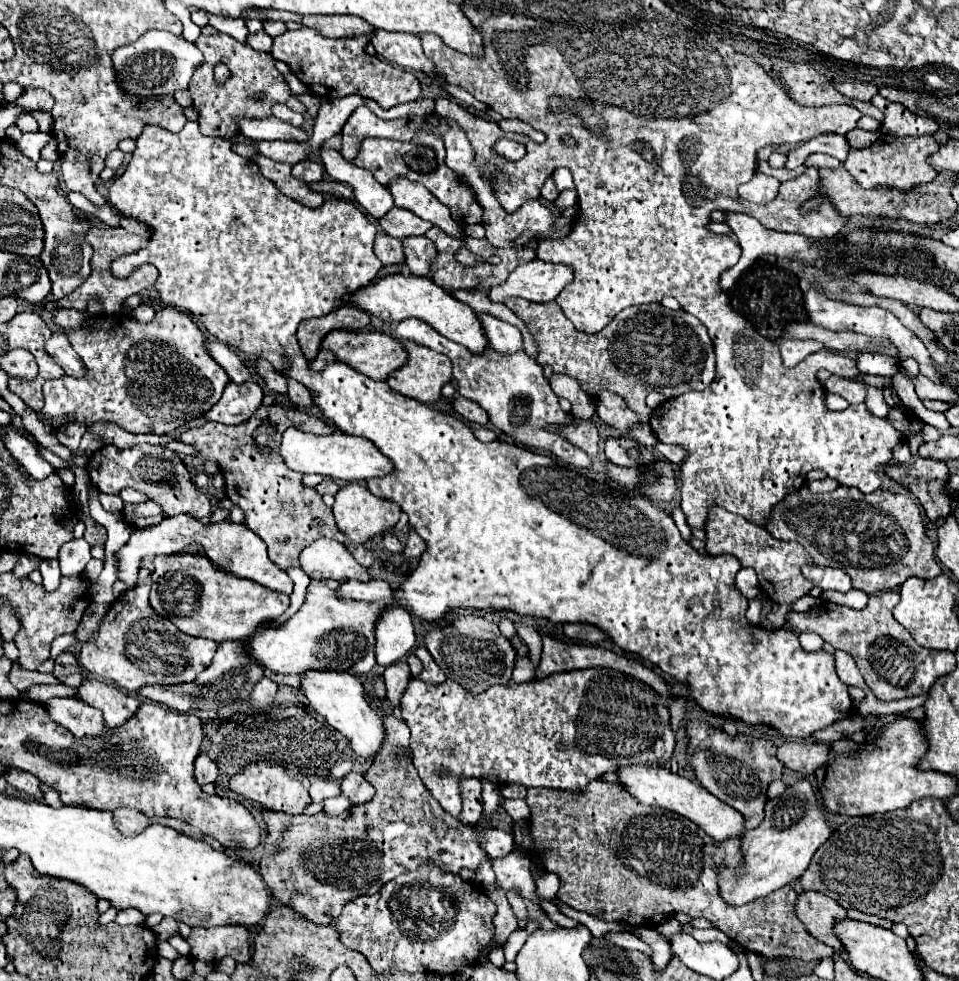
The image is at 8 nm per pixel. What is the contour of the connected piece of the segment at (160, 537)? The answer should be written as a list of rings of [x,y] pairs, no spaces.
[[[178,514],[164,518],[158,526],[150,526],[146,530],[132,530],[130,540],[116,552],[118,557],[118,580],[124,582],[128,588],[133,588],[137,584],[137,575],[141,567],[142,560],[146,557],[157,555],[178,554],[186,550],[188,546],[196,544],[198,548],[204,548],[208,558],[238,578],[248,578],[254,580],[270,590],[290,594],[292,592],[292,580],[288,578],[286,572],[282,572],[278,566],[274,566],[266,554],[266,544],[262,542],[260,536],[256,536],[252,530],[248,530],[242,524],[236,524],[232,520],[224,520],[220,524],[200,524],[188,514]]]

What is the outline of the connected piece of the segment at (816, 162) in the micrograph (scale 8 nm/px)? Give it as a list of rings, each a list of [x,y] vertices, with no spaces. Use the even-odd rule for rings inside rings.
[[[810,154],[804,162],[804,166],[816,166],[816,168],[838,168],[840,162],[828,154]]]

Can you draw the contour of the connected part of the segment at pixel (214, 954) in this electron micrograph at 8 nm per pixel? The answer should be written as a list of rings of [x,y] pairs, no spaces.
[[[218,926],[218,928],[192,928],[186,936],[190,944],[190,956],[194,960],[202,960],[208,964],[218,964],[224,956],[232,956],[236,962],[246,964],[250,962],[250,934],[244,926]]]

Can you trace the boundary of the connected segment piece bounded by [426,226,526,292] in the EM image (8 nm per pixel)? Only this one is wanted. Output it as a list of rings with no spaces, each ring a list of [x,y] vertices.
[[[432,226],[428,232],[426,232],[426,238],[430,238],[434,244],[436,244],[436,258],[434,262],[430,264],[430,278],[434,280],[434,284],[438,284],[440,288],[444,288],[446,292],[456,292],[456,290],[490,290],[492,286],[498,286],[498,284],[504,284],[506,278],[510,276],[510,272],[518,266],[518,264],[526,264],[526,262],[520,262],[520,250],[514,250],[510,252],[508,256],[502,258],[500,264],[488,264],[488,262],[480,262],[476,264],[474,268],[466,268],[462,266],[456,258],[454,258],[454,252],[460,248],[460,240],[458,238],[452,238],[448,234],[444,234],[440,228]]]

